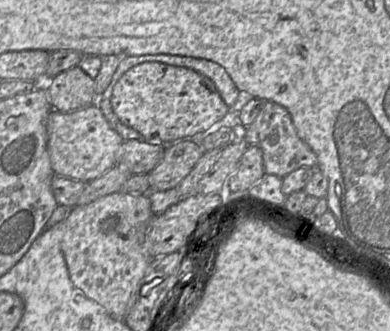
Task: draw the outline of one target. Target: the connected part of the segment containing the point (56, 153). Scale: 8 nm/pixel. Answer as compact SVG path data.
M97 104L72 112L52 110L47 119L48 153L54 175L90 182L118 163L123 138L104 117Z

